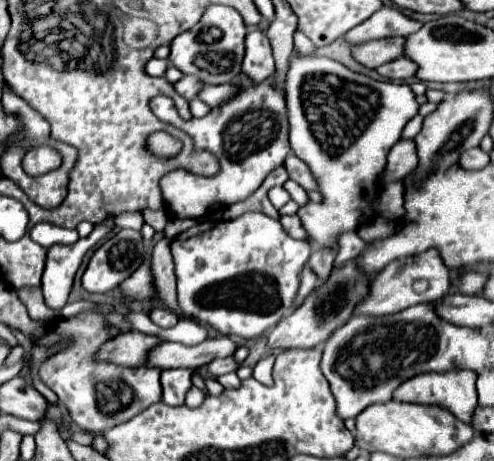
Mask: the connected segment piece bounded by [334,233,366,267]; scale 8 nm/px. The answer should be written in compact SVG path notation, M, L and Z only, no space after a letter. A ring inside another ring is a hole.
M344 233L344 235L338 239L338 243L340 243L340 253L336 255L334 267L340 267L340 265L352 261L352 259L358 257L360 251L366 247L366 243L358 237L358 233L348 233L348 235Z

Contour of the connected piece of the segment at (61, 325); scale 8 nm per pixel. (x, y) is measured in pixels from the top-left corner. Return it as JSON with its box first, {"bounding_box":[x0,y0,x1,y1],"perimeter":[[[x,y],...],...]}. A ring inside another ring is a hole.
{"bounding_box":[38,313,162,433],"perimeter":[[[80,313],[70,319],[60,319],[54,323],[54,327],[44,335],[38,343],[52,345],[56,341],[72,337],[74,343],[64,353],[58,353],[50,357],[46,363],[40,365],[38,375],[40,381],[50,387],[60,401],[64,401],[70,419],[86,433],[104,433],[106,429],[120,425],[144,409],[148,409],[152,403],[158,403],[162,399],[162,385],[160,385],[160,369],[148,369],[148,367],[118,367],[118,365],[106,365],[94,361],[94,353],[98,347],[108,341],[112,335],[104,331],[106,319],[98,313]]]}

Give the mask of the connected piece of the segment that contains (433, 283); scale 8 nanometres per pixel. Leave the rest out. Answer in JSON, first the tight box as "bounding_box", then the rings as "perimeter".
{"bounding_box":[352,249,450,317],"perimeter":[[[430,249],[418,257],[390,263],[380,275],[376,275],[370,281],[368,293],[364,295],[362,301],[356,303],[352,315],[366,315],[366,317],[392,315],[396,311],[402,311],[406,307],[412,307],[418,303],[436,301],[438,297],[444,297],[448,291],[450,291],[450,271],[442,263],[438,251]]]}

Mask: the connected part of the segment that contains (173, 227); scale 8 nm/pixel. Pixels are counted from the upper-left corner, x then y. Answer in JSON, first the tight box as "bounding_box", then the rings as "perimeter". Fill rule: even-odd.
{"bounding_box":[164,219,194,239],"perimeter":[[[169,219],[168,225],[166,225],[166,229],[164,229],[164,235],[170,237],[170,239],[174,239],[174,237],[177,237],[180,233],[190,229],[190,227],[193,227],[194,225],[194,219]]]}

